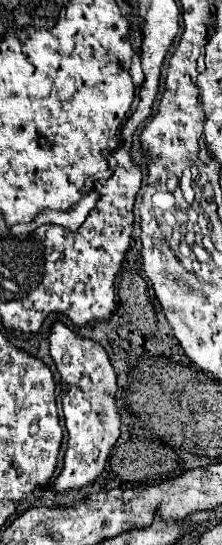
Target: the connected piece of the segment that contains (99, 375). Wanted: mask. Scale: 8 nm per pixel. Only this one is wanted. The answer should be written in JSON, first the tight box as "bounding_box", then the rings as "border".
{"bounding_box":[51,320,119,494],"border":[[[55,320],[51,324],[51,358],[57,364],[61,374],[61,402],[65,412],[65,422],[69,428],[69,446],[65,454],[63,470],[53,484],[55,492],[63,494],[69,488],[81,488],[93,482],[105,468],[105,460],[111,452],[111,446],[119,438],[119,414],[115,406],[117,376],[109,362],[105,348],[91,338],[73,334],[63,322]]]}

